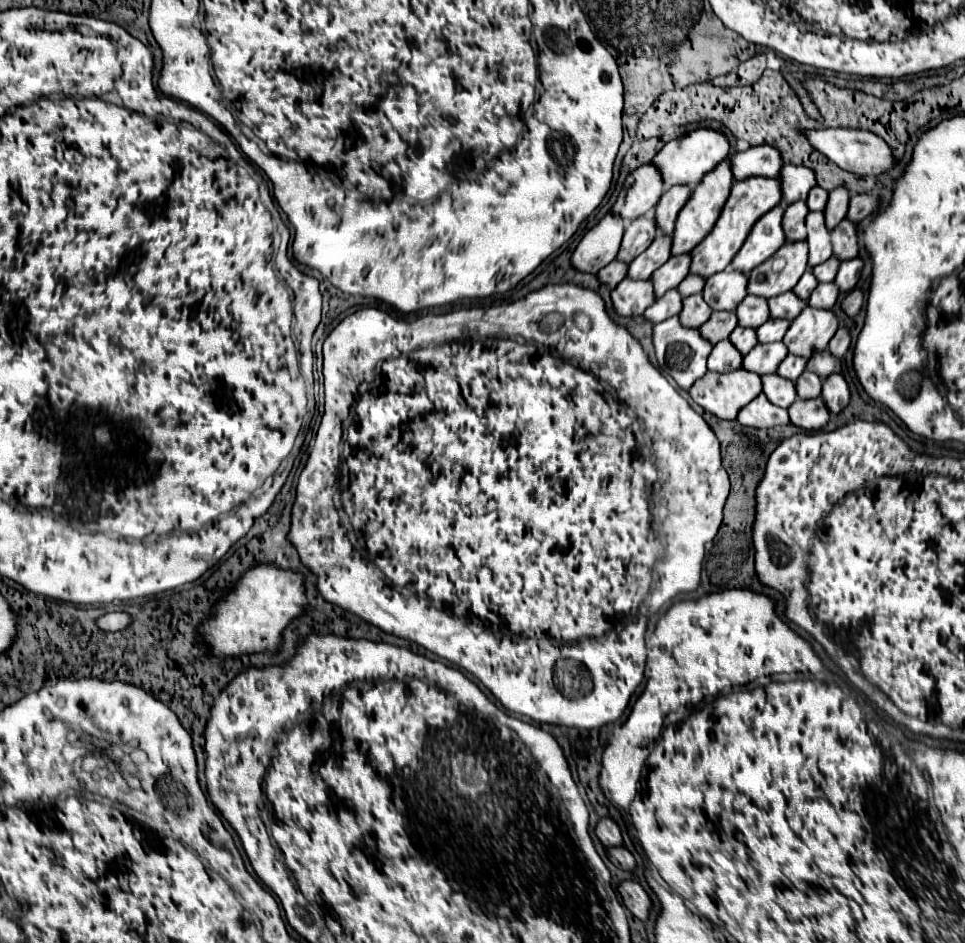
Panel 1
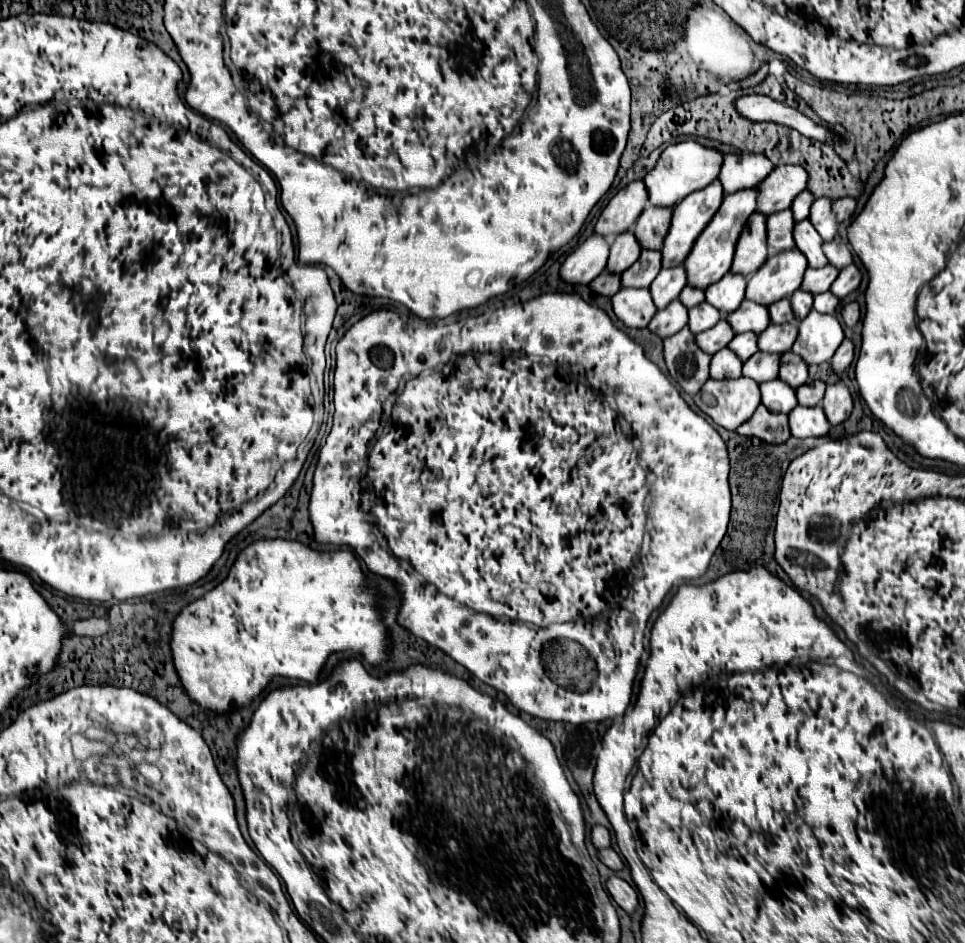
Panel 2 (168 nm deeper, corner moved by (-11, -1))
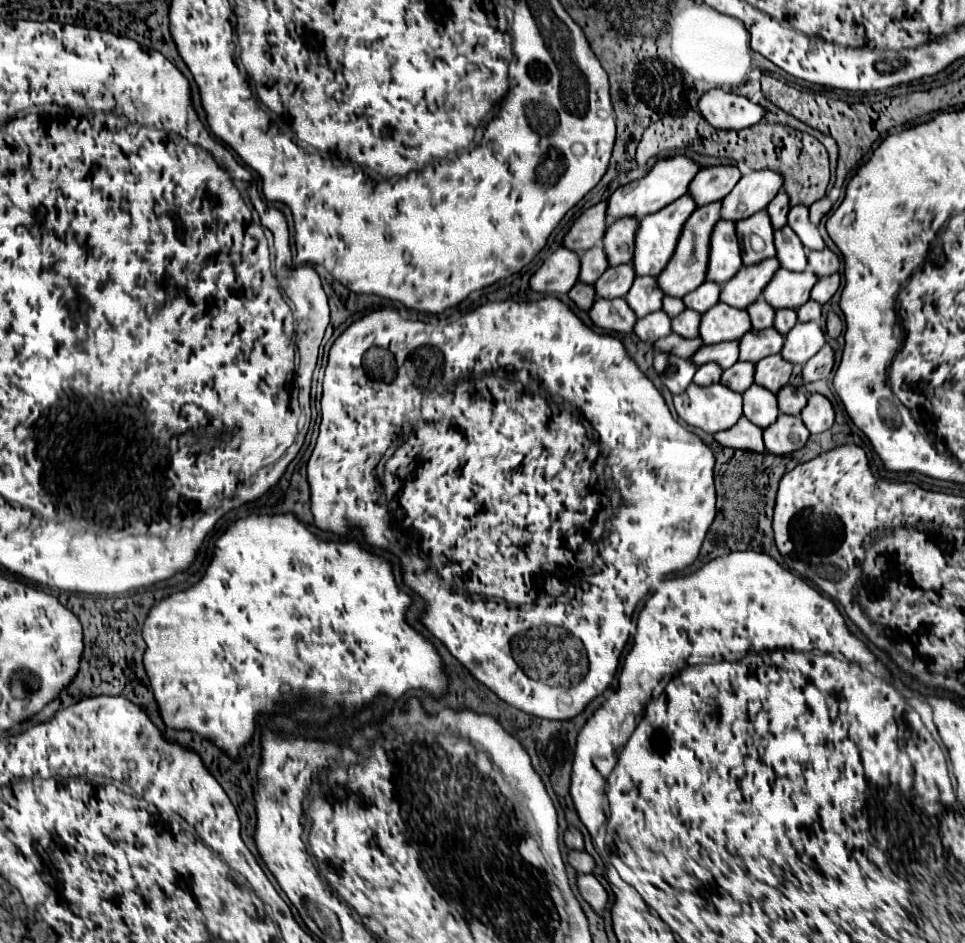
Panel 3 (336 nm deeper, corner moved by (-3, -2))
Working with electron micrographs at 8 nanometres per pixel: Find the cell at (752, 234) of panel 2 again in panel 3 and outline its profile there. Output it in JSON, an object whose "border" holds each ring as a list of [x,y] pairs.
{"border":[[[720,219],[712,231],[712,259],[708,263],[708,281],[726,283],[742,267],[742,253],[736,239],[736,223]]]}

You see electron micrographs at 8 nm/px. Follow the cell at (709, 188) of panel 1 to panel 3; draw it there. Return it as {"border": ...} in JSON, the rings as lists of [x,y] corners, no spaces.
{"border":[[[682,195],[680,199],[676,199],[676,203],[672,203],[672,207],[664,207],[664,211],[658,211],[656,215],[646,215],[642,221],[640,221],[640,227],[638,227],[638,233],[636,233],[636,253],[634,253],[634,271],[636,275],[652,275],[652,277],[658,277],[662,273],[662,269],[668,265],[674,249],[676,249],[676,243],[678,243],[678,237],[684,229],[684,223],[688,221],[688,217],[692,215],[692,211],[696,209],[696,201],[692,195]]]}

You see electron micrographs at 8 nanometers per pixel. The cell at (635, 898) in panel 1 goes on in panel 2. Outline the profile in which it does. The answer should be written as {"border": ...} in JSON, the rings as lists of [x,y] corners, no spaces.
{"border":[[[610,876],[610,878],[606,880],[606,890],[608,890],[608,894],[612,896],[612,900],[614,900],[622,910],[626,910],[628,914],[632,914],[632,912],[638,908],[638,894],[636,894],[636,890],[634,890],[628,882],[624,882],[622,878]]]}

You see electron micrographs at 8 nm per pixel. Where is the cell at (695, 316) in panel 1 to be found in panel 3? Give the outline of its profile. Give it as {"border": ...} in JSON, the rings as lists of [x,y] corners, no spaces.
{"border":[[[686,309],[682,311],[678,317],[672,319],[672,329],[674,333],[682,335],[682,337],[696,337],[698,335],[698,329],[700,329],[700,313],[698,311],[692,311],[692,309]]]}

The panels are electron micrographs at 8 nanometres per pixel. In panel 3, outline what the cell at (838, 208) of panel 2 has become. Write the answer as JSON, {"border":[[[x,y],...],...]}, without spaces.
{"border":[[[824,197],[824,199],[820,199],[820,201],[816,201],[812,207],[810,207],[810,219],[812,219],[812,223],[820,223],[820,219],[828,213],[832,209],[832,201],[828,199],[828,197]]]}

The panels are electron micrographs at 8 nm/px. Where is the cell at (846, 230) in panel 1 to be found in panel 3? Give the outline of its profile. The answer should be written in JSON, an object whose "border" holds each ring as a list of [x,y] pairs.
{"border":[[[828,247],[824,251],[810,251],[808,253],[808,265],[818,277],[826,277],[838,271],[840,259],[836,253],[832,253]]]}

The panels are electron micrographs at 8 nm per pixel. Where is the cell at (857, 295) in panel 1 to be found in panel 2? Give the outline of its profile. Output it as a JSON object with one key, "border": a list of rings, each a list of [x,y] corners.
{"border":[[[856,302],[846,304],[846,306],[842,308],[842,320],[844,320],[844,324],[846,324],[848,328],[854,328],[854,326],[858,324],[858,320],[860,320],[860,306],[858,306]]]}

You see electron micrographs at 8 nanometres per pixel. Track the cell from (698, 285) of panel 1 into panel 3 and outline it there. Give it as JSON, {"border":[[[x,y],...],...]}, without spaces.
{"border":[[[666,295],[662,309],[664,309],[670,317],[676,317],[676,315],[680,315],[680,313],[686,309],[686,305],[684,305],[684,301],[682,301],[680,297],[670,297],[670,295]]]}

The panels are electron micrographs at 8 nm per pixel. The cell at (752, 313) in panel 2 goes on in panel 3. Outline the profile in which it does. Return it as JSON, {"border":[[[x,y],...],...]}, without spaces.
{"border":[[[718,303],[710,311],[702,315],[700,323],[700,337],[706,345],[720,343],[720,341],[734,341],[742,339],[744,333],[752,329],[750,315],[744,309],[736,309],[724,303]]]}

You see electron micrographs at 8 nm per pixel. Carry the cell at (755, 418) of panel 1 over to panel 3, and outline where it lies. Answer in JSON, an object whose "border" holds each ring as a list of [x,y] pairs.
{"border":[[[742,417],[732,429],[720,431],[714,435],[714,439],[732,449],[750,449],[750,451],[764,451],[764,439],[762,439],[762,427],[756,427],[752,421]]]}

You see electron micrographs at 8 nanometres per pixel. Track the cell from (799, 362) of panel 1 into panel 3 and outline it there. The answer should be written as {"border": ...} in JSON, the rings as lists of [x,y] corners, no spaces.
{"border":[[[768,355],[760,363],[756,363],[756,383],[778,393],[792,375],[792,363],[782,359],[782,355]]]}

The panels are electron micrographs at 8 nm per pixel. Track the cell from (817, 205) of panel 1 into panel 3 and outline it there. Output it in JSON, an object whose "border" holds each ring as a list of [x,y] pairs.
{"border":[[[780,191],[776,195],[776,199],[772,199],[772,203],[766,207],[770,219],[772,219],[772,225],[774,229],[780,229],[786,225],[786,217],[788,217],[788,211],[790,211],[790,203],[788,203],[788,195],[784,191]]]}

